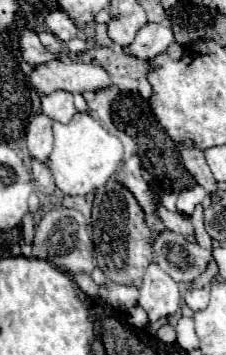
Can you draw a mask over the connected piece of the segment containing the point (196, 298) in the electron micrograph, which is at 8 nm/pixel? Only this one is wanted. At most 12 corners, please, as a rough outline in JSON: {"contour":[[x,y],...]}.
{"contour":[[203,287],[185,291],[183,299],[193,311],[209,303],[209,291]]}

